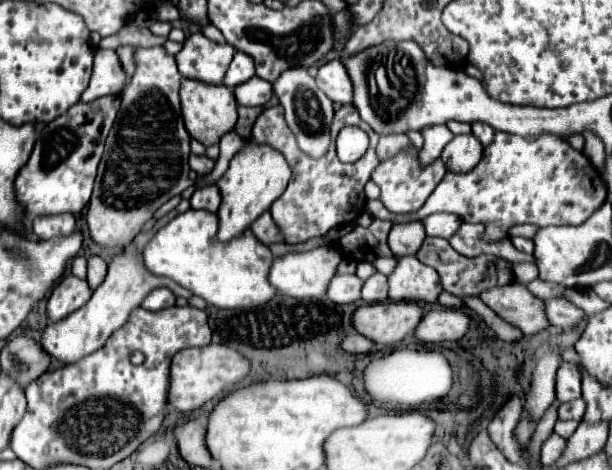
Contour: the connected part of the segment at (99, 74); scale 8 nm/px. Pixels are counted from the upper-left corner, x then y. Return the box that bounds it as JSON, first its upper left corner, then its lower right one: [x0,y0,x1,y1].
[81,49,125,103]

